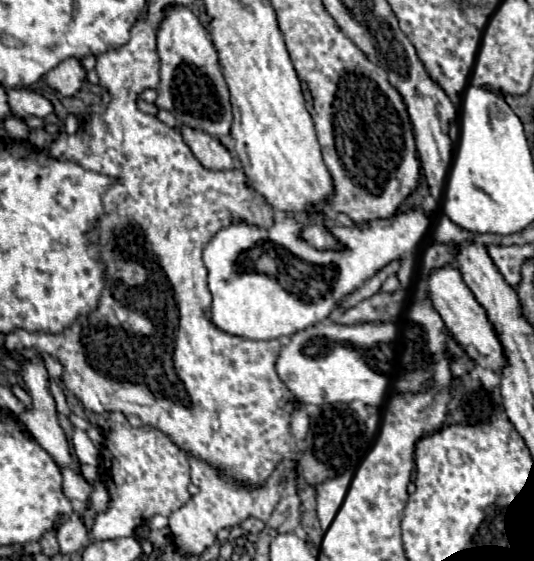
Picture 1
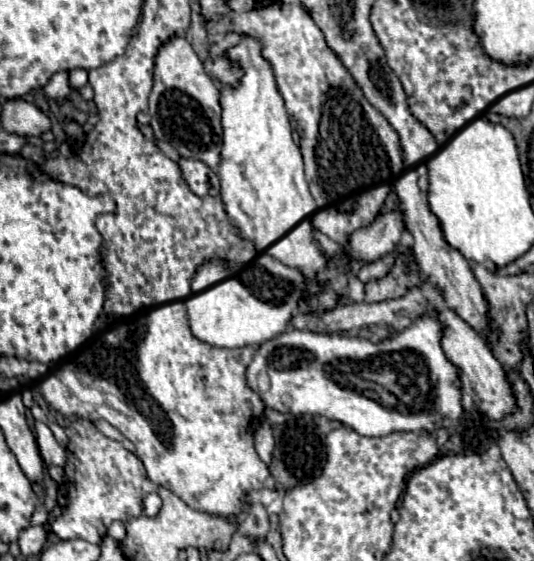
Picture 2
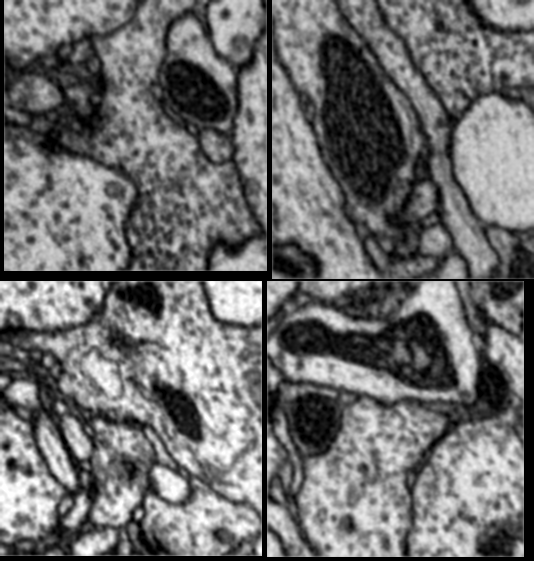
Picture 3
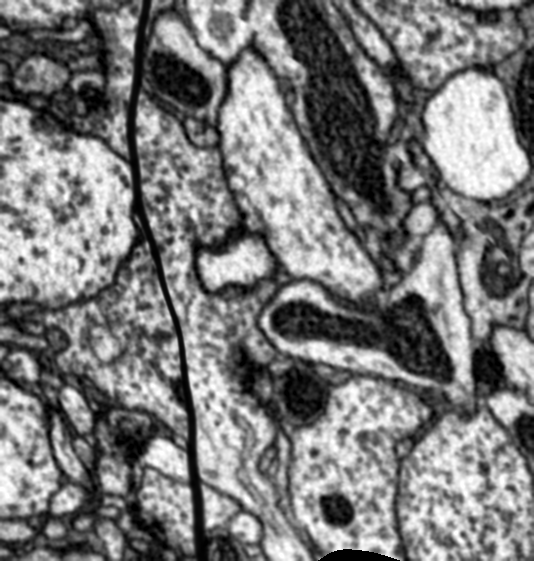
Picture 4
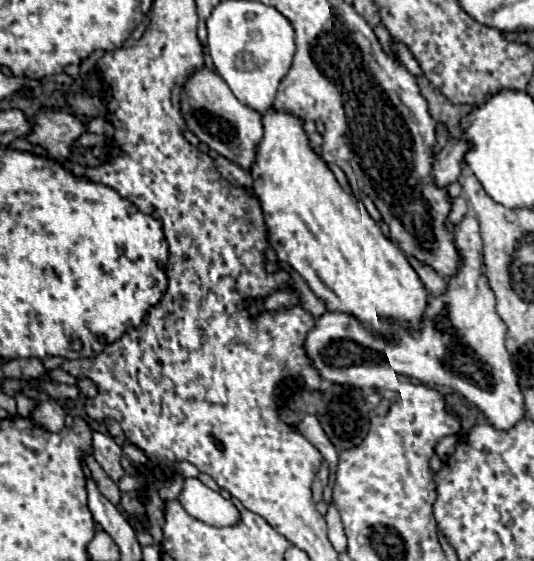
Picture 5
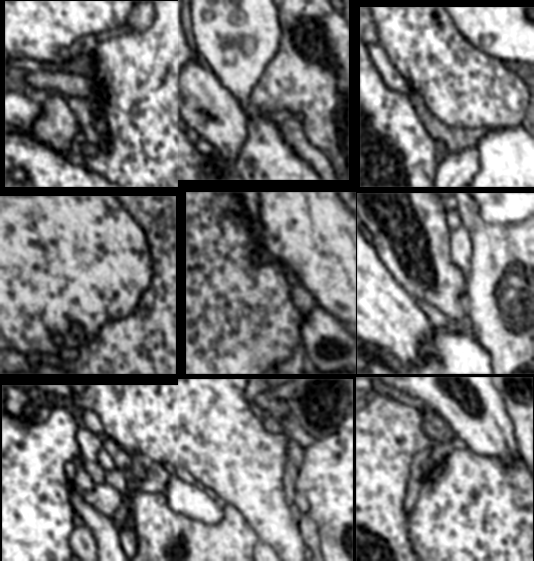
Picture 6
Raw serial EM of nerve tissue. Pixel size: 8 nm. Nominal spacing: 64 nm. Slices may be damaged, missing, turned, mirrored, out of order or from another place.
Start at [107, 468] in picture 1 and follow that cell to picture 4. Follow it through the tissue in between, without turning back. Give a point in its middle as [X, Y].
[121, 433]

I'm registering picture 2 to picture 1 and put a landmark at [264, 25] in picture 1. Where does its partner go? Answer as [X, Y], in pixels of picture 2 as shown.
[253, 49]

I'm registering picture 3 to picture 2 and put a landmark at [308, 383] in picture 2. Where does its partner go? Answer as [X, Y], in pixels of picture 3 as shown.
[320, 359]

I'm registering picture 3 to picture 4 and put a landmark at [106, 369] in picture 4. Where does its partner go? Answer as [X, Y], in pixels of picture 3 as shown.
[107, 395]

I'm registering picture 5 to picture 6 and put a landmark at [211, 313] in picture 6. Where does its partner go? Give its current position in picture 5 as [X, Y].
[222, 320]

